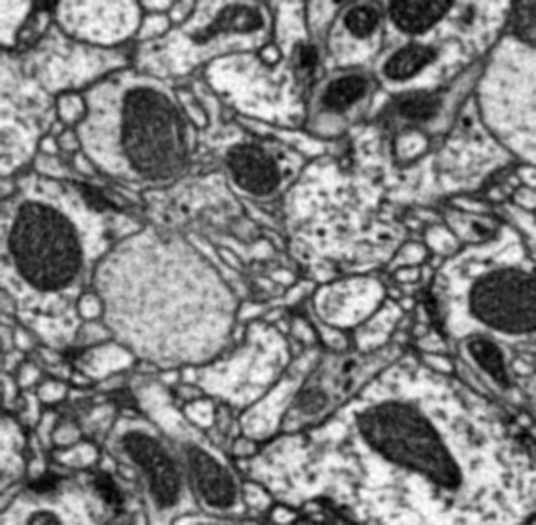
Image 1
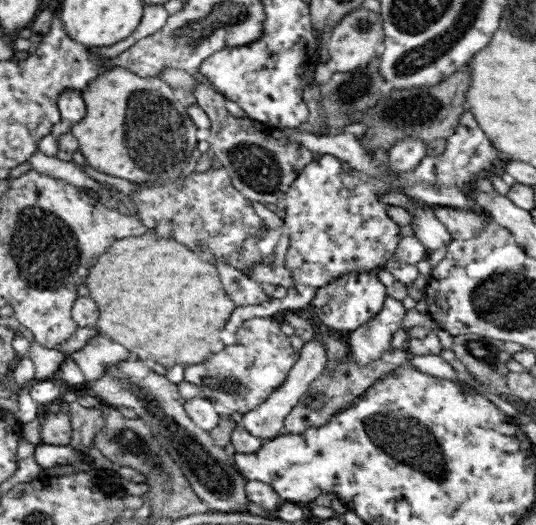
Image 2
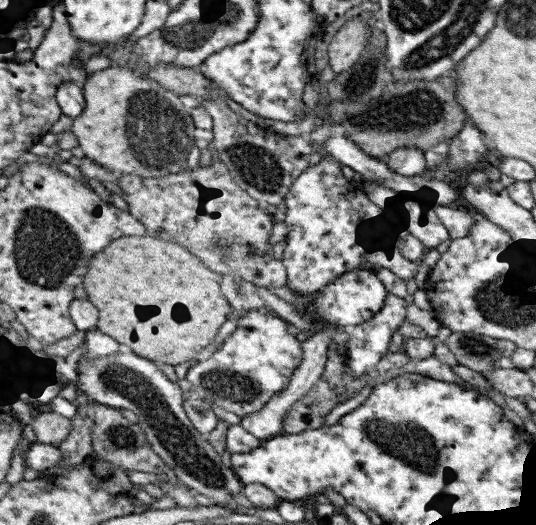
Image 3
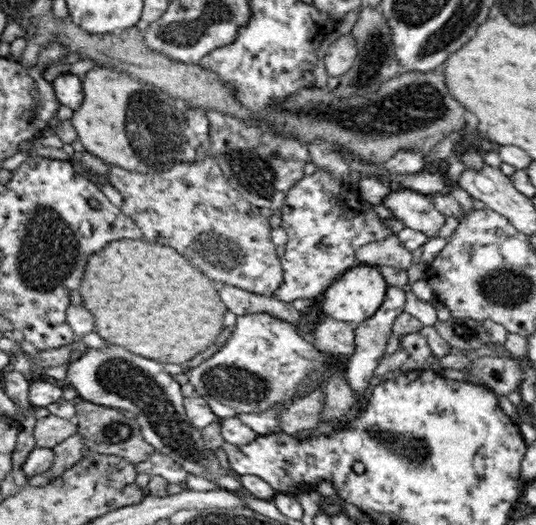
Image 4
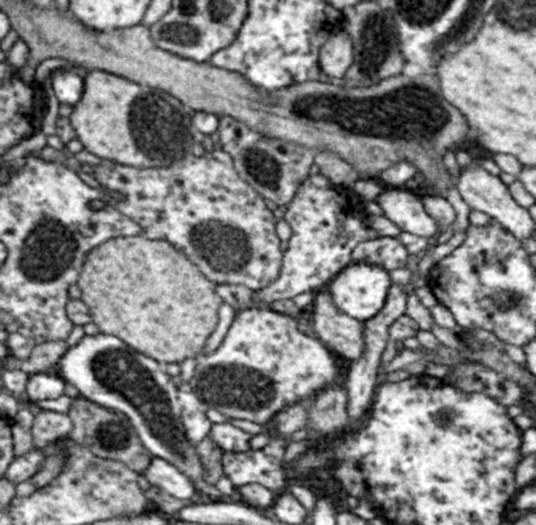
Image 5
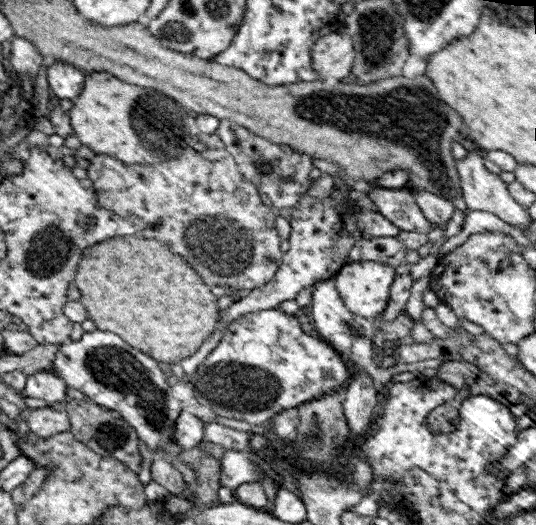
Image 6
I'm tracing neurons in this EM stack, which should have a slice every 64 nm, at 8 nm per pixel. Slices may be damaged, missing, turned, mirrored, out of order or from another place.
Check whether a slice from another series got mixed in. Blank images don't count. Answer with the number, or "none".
none

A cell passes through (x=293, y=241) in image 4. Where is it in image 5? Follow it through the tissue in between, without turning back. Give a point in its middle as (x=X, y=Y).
(x=326, y=222)

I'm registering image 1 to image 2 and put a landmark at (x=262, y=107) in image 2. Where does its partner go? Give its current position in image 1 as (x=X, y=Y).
(x=261, y=109)

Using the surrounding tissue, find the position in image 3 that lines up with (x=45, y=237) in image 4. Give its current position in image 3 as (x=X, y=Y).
(x=44, y=237)

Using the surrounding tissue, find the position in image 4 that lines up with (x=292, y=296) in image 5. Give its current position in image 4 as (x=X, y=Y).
(x=293, y=301)

